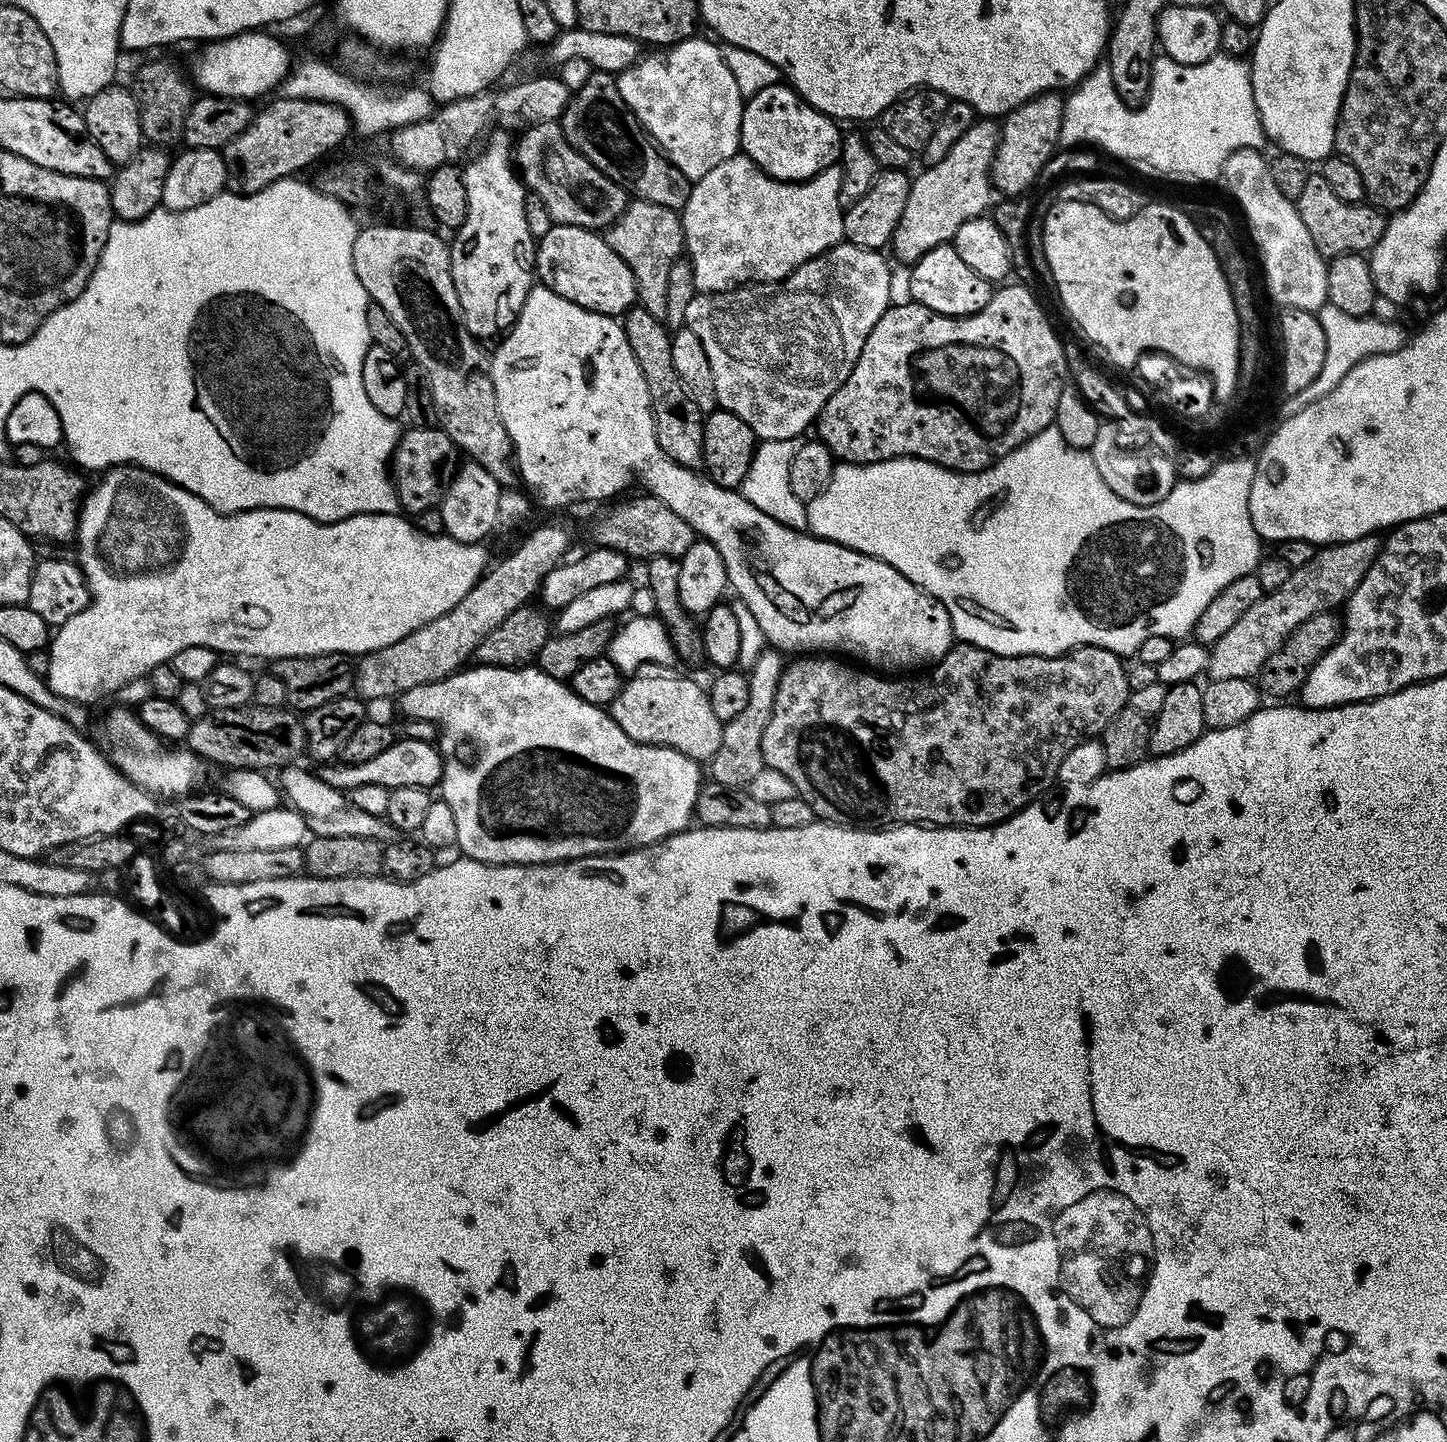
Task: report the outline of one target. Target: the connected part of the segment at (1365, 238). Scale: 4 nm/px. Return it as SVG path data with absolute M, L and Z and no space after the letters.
M1320 172L1309 173L1305 189L1299 195L1296 205L1303 225L1314 240L1315 248L1326 260L1341 256L1342 253L1362 254L1371 251L1371 248L1381 240L1388 221L1385 213L1375 205L1366 202L1350 204L1338 198Z

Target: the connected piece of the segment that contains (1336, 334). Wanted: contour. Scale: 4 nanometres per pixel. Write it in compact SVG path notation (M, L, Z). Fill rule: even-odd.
M1327 303L1320 309L1318 315L1322 334L1326 334L1326 362L1318 378L1314 378L1314 382L1310 382L1308 387L1306 396L1312 402L1321 400L1334 386L1338 386L1338 382L1346 378L1349 370L1367 356L1390 354L1406 343L1406 335L1404 336L1403 330L1398 325L1391 324L1388 320L1375 320L1375 315L1372 314L1366 316L1346 314L1346 310L1338 310L1338 306Z

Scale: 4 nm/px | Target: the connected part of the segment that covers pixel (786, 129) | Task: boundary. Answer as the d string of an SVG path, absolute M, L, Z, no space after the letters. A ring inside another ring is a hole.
M779 82L766 86L764 90L759 90L758 94L746 100L740 123L740 147L743 155L750 157L767 176L789 182L811 180L822 170L833 167L839 161L842 132L836 128L839 128L837 121L817 108L810 107L787 83Z

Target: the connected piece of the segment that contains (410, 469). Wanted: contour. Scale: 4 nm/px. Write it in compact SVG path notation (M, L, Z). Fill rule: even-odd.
M438 426L430 428L409 427L407 430L401 431L400 438L396 442L396 451L393 452L390 461L390 474L396 485L396 496L400 499L400 508L403 509L405 513L409 512L408 514L415 514L427 508L435 508L439 505L442 499L440 471L444 468L444 459L447 458L448 451L453 451L453 448L452 439Z

